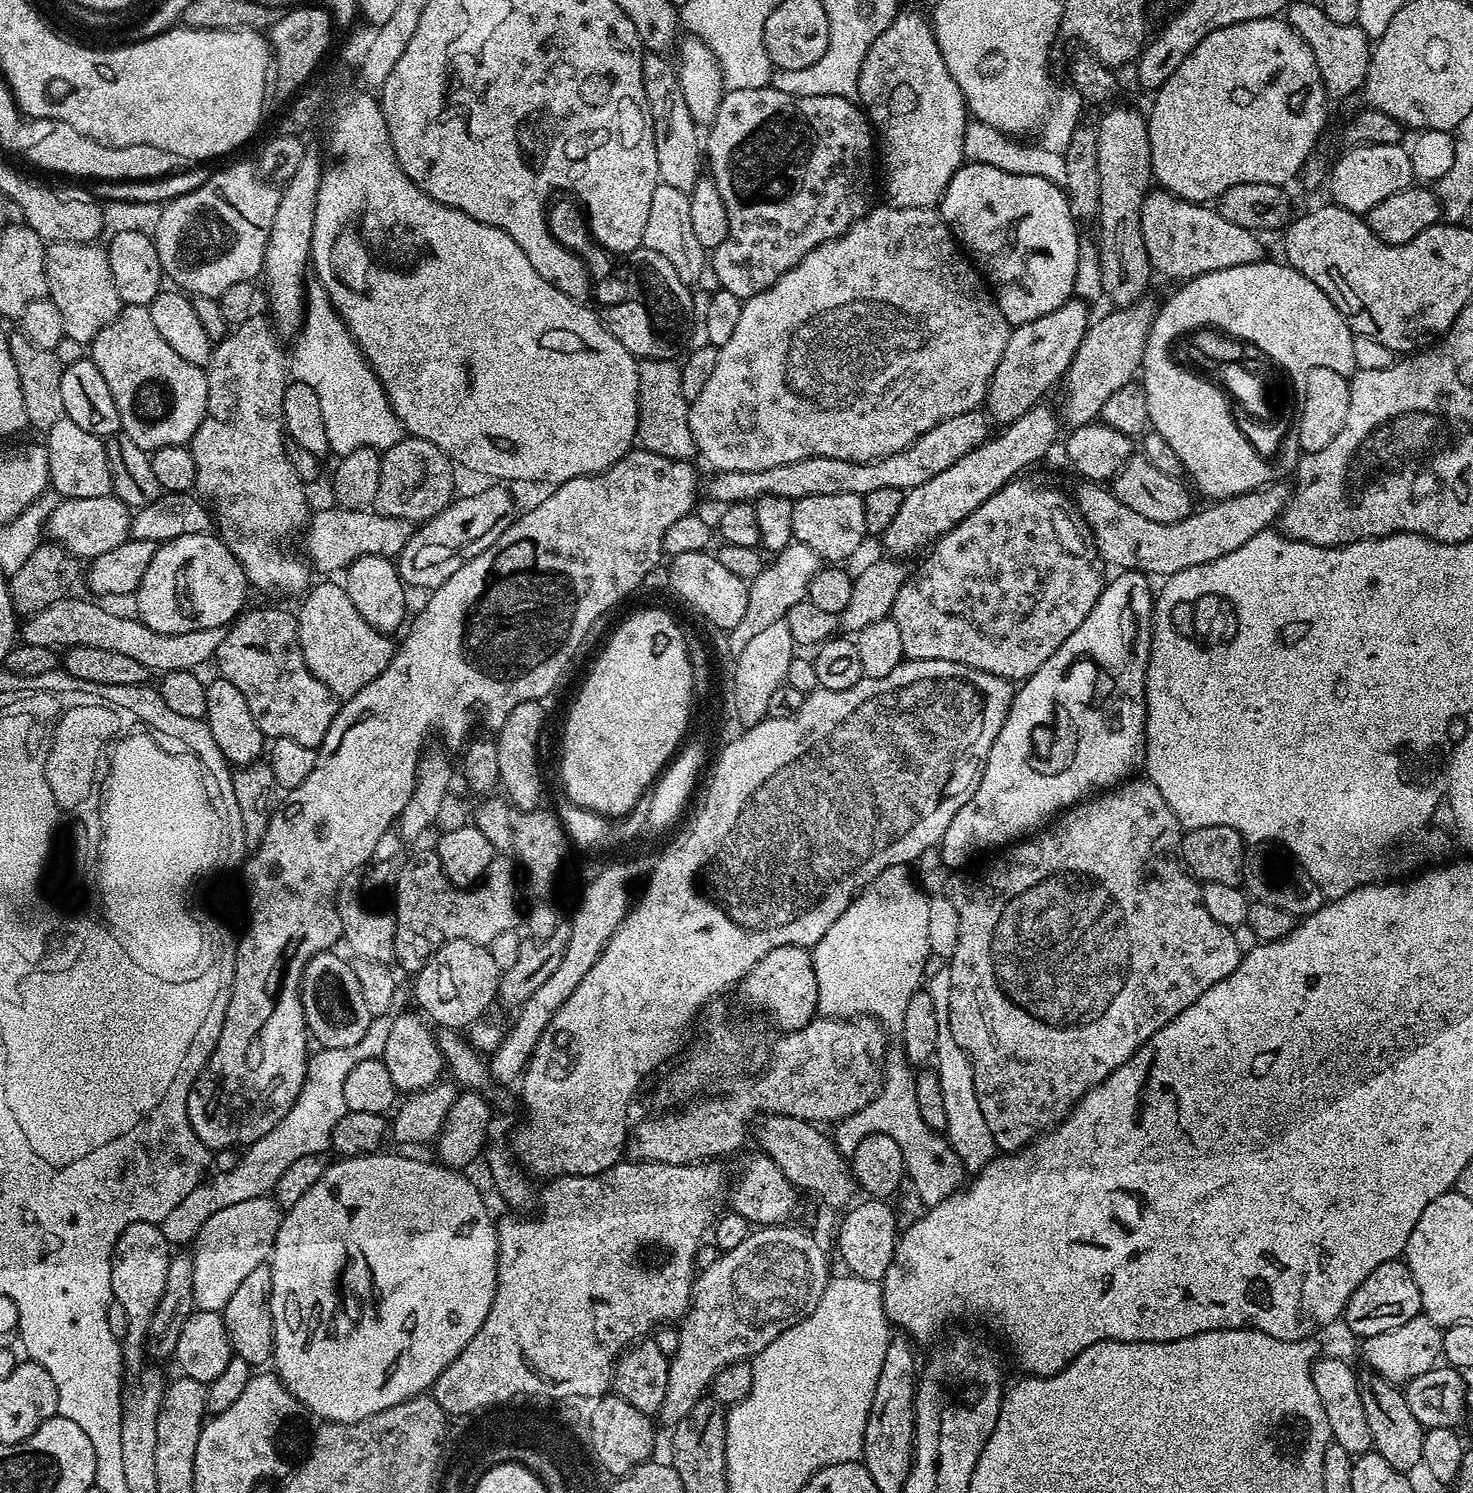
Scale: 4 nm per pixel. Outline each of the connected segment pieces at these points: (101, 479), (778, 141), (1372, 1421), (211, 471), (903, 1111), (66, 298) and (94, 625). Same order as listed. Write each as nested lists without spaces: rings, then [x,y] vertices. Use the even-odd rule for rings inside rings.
[[[65,418],[50,426],[46,434],[46,447],[51,491],[57,492],[65,500],[113,495],[110,462],[106,458],[106,446],[101,437],[90,434],[90,430],[82,430],[78,422]]]
[[[771,86],[754,90],[728,90],[724,93],[724,98],[718,108],[718,114],[715,119],[712,120],[710,127],[706,132],[706,164],[712,167],[710,172],[711,179],[716,181],[716,189],[718,194],[722,194],[722,206],[726,206],[726,218],[728,219],[728,233],[724,241],[718,245],[718,247],[711,249],[710,252],[710,272],[716,275],[716,280],[723,291],[734,294],[738,299],[743,302],[756,296],[760,292],[764,292],[768,289],[774,281],[778,280],[782,274],[786,274],[794,266],[798,266],[804,258],[818,246],[822,246],[826,242],[836,240],[840,236],[845,236],[851,228],[854,227],[860,219],[870,211],[870,205],[872,200],[872,164],[874,168],[874,129],[861,105],[853,102],[846,97],[834,97],[834,96],[820,96],[820,97],[798,97],[794,94],[783,93],[782,90],[774,89]]]
[[[1364,1370],[1359,1373],[1360,1397],[1362,1408],[1366,1410],[1366,1422],[1370,1425],[1370,1438],[1374,1451],[1386,1458],[1394,1470],[1405,1474],[1411,1473],[1411,1468],[1420,1468],[1422,1464],[1422,1442],[1426,1429],[1420,1425],[1418,1418],[1406,1406],[1403,1391],[1397,1385],[1391,1384],[1381,1376]]]
[[[254,314],[246,322],[235,325],[229,331],[228,337],[220,344],[215,345],[212,350],[212,356],[208,359],[206,365],[206,375],[208,378],[208,401],[206,402],[206,414],[202,418],[202,422],[198,426],[198,430],[193,434],[190,441],[190,447],[194,454],[194,466],[196,467],[196,487],[195,491],[214,509],[215,515],[220,516],[232,528],[219,529],[218,535],[224,541],[225,546],[232,551],[234,558],[238,558],[238,562],[242,566],[242,570],[246,574],[249,585],[253,589],[261,588],[264,592],[285,592],[288,596],[299,597],[301,594],[307,593],[310,588],[308,584],[308,572],[310,568],[303,559],[299,560],[296,556],[291,556],[288,552],[283,552],[275,540],[279,536],[284,536],[287,532],[292,532],[295,528],[303,529],[310,519],[310,507],[308,508],[308,496],[306,485],[301,480],[300,475],[294,470],[294,466],[290,466],[290,458],[286,458],[286,448],[284,442],[286,433],[284,431],[284,411],[282,410],[282,398],[284,397],[284,385],[286,383],[286,352],[280,349],[282,343],[281,337],[274,331],[269,317],[267,315]]]
[[[889,1051],[882,1065],[878,1094],[865,1108],[835,1125],[834,1139],[838,1151],[845,1158],[851,1158],[858,1142],[862,1142],[862,1138],[870,1134],[886,1134],[889,1138],[894,1138],[894,1142],[898,1142],[898,1150],[902,1150],[907,1179],[910,1184],[912,1180],[912,1188],[920,1195],[924,1206],[931,1206],[957,1191],[961,1185],[960,1179],[961,1182],[965,1179],[966,1169],[947,1139],[933,1132],[930,1126],[926,1126],[926,1122],[922,1122],[922,1114],[918,1111],[918,1098],[914,1094],[915,1081],[913,1069],[905,1060],[903,1051]]]
[[[58,242],[49,243],[44,249],[46,258],[46,278],[48,279],[48,299],[58,306],[62,313],[64,335],[74,338],[74,342],[88,346],[92,339],[121,310],[118,290],[114,290],[114,274],[110,274],[110,258],[107,247],[93,242]],[[100,247],[100,248],[99,248]]]
[[[67,596],[54,602],[45,610],[27,617],[20,626],[19,637],[32,646],[46,646],[67,650],[74,646],[97,647],[98,650],[115,651],[129,655],[146,666],[150,672],[163,674],[174,670],[195,671],[215,657],[218,647],[229,633],[230,626],[206,627],[202,630],[186,631],[178,635],[158,634],[150,630],[138,618],[120,616],[98,604],[97,601],[82,600]]]

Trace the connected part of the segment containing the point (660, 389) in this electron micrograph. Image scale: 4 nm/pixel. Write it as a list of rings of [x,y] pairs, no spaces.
[[[640,360],[639,365],[640,421],[636,427],[639,447],[645,448],[647,452],[662,454],[671,460],[691,461],[697,455],[697,451],[688,421],[690,401],[686,398],[686,394],[682,394],[680,364],[676,360]]]

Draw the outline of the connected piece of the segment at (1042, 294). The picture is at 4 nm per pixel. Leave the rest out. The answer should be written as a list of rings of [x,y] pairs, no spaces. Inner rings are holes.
[[[965,162],[954,178],[950,178],[938,211],[961,249],[982,273],[1009,325],[1034,322],[1034,318],[1042,318],[1042,314],[1058,310],[1073,295],[1082,237],[1076,233],[1078,221],[1072,215],[1072,207],[1068,205],[1067,195],[1061,185],[1046,178],[1010,174],[994,166]]]

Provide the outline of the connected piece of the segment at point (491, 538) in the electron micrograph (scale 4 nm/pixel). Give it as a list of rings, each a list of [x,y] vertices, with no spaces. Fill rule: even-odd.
[[[492,486],[484,488],[473,496],[464,496],[453,499],[441,512],[423,521],[413,531],[410,542],[400,552],[398,567],[400,578],[409,589],[425,588],[431,590],[442,586],[454,570],[462,570],[470,558],[482,554],[511,526],[518,515],[518,507],[512,501],[512,496],[507,492],[507,487]]]

